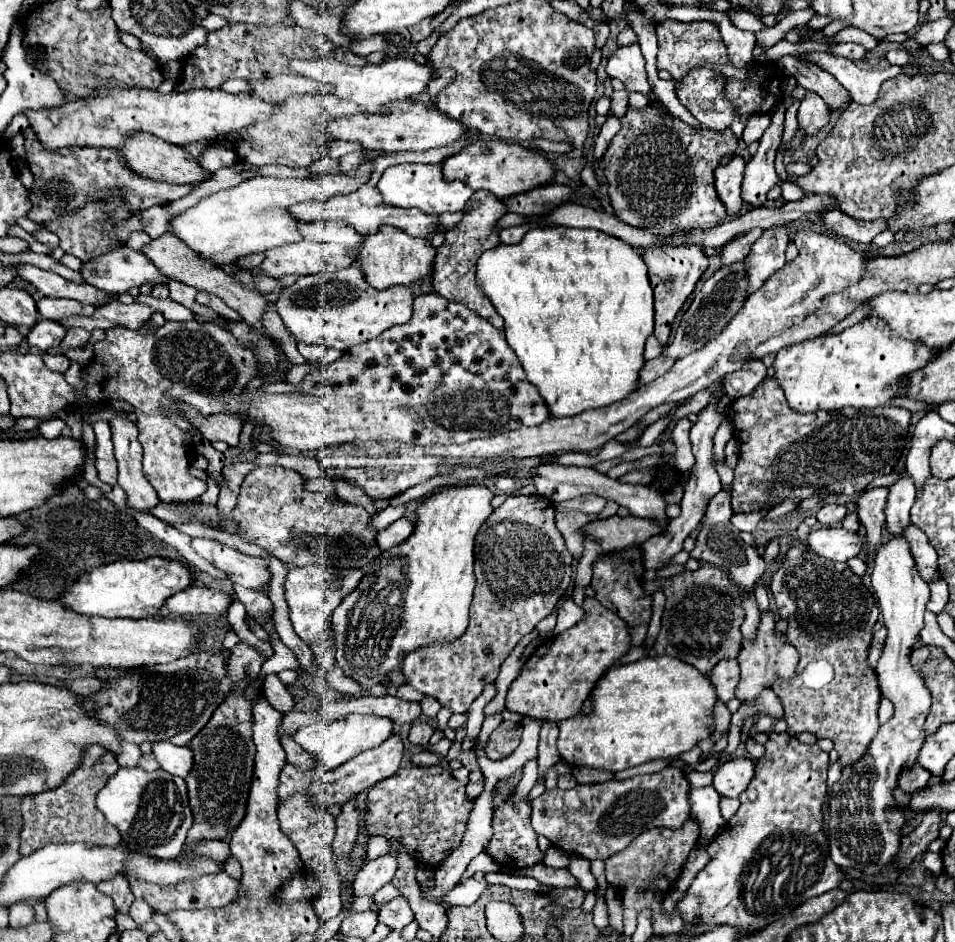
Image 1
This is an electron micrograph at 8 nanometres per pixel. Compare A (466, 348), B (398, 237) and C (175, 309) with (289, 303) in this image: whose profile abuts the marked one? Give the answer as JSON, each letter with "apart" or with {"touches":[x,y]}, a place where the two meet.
{"A":{"touches":[385,330]},"B":{"touches":[375,287]},"C":"apart"}

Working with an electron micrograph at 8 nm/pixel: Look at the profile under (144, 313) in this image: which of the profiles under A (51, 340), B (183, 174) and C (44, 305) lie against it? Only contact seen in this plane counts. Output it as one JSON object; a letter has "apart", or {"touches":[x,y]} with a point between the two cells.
{"A":{"touches":[62,325]},"B":"apart","C":{"touches":[78,314]}}

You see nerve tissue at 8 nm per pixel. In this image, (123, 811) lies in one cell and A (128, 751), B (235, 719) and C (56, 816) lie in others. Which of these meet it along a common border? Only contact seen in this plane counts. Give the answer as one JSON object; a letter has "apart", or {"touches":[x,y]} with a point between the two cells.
{"A":{"touches":[129,766]},"B":{"touches":[190,810]},"C":{"touches":[101,810]}}

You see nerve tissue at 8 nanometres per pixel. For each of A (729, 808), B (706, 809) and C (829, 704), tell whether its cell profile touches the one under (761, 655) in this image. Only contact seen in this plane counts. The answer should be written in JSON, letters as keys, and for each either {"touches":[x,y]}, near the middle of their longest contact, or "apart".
{"A":"apart","B":"apart","C":{"touches":[795,666]}}

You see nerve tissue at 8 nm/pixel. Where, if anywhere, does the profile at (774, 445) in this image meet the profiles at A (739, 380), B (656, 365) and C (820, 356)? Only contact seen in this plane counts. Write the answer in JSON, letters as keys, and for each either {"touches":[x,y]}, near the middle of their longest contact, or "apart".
{"A":{"touches":[751,392]},"B":"apart","C":{"touches":[820,409]}}

